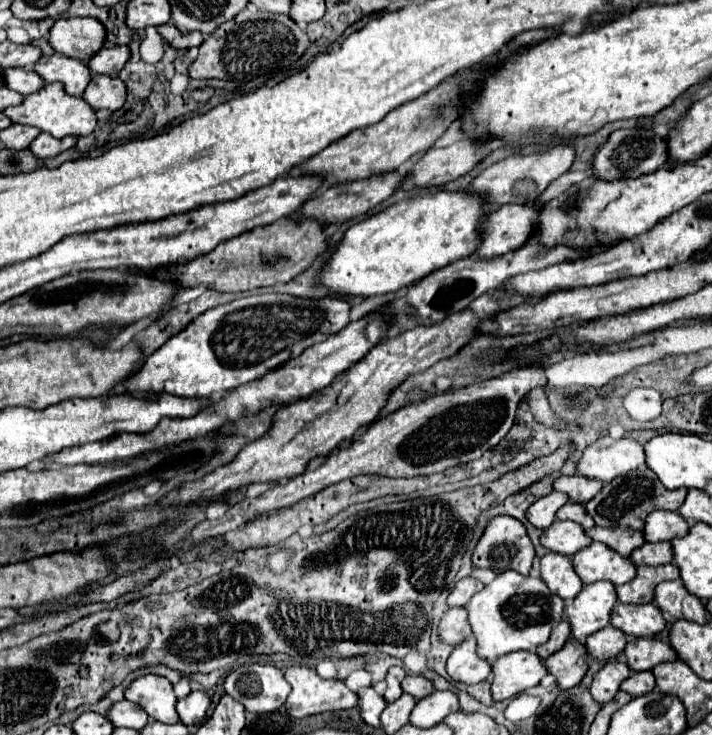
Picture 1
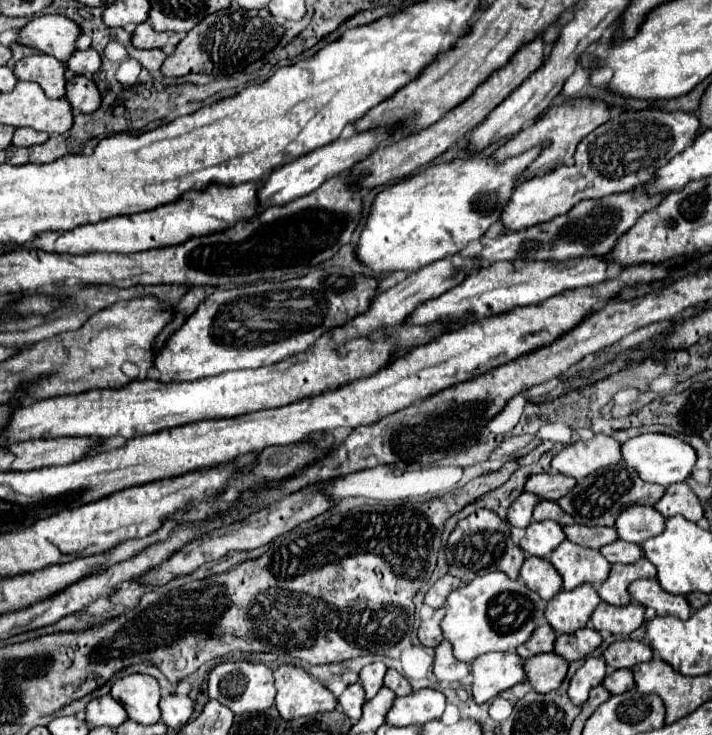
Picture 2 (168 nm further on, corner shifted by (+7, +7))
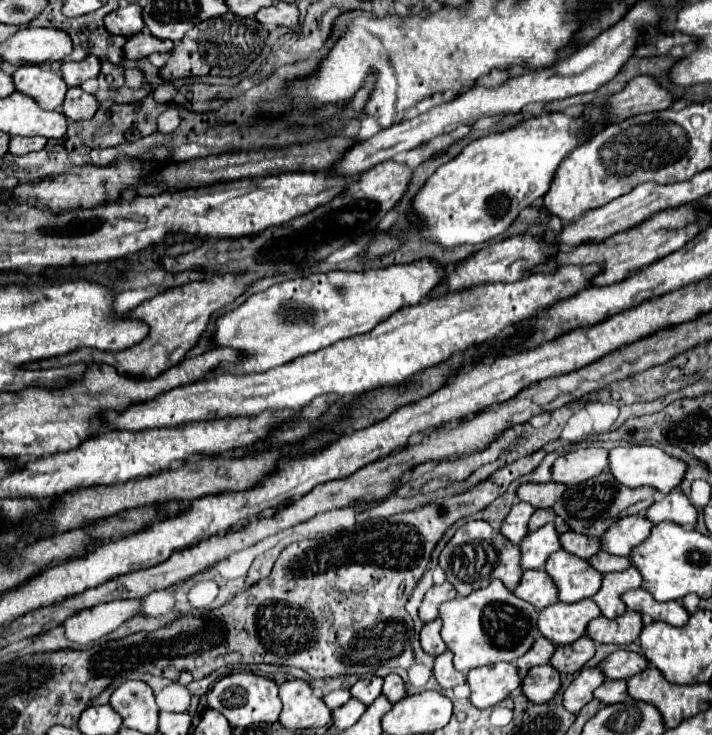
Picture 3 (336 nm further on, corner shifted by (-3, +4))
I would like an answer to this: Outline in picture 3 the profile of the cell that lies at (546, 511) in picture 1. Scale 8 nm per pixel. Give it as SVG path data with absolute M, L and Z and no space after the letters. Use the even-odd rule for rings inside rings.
M526 502L514 504L514 510L510 510L510 514L506 516L506 522L502 524L502 534L510 542L520 544L522 538L528 534L528 522L530 522L532 514L534 514L534 506L526 504Z

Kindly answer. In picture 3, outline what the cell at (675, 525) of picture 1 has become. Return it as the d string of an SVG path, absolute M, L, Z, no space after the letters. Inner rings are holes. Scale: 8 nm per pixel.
M632 514L620 518L602 536L602 550L616 556L628 556L634 546L642 544L650 536L652 528L654 524L646 518L646 514Z

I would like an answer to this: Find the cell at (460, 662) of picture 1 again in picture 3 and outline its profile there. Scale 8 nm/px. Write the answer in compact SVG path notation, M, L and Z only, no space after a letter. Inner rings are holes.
M446 650L446 652L440 654L440 656L436 656L434 676L436 676L436 680L438 680L438 684L440 684L442 688L454 688L454 686L466 682L466 676L454 668L450 650Z

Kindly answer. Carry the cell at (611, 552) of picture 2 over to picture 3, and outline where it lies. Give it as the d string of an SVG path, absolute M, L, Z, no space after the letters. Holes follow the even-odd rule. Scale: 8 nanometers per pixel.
M600 552L594 558L590 558L590 562L596 570L602 570L602 574L608 574L608 572L614 572L614 570L620 572L620 570L630 568L628 556L614 556L610 552Z

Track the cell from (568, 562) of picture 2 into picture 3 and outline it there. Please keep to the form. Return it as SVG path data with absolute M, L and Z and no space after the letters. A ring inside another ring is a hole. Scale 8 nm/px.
M566 550L554 552L544 570L558 586L560 602L578 602L594 596L602 586L602 572L598 572L586 558L576 558Z

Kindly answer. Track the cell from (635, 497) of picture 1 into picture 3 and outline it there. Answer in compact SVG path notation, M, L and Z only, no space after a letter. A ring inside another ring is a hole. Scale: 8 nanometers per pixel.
M602 472L596 478L590 478L582 484L570 486L566 490L566 494L552 506L552 510L558 516L562 516L564 522L570 524L570 528L574 532L580 532L586 536L602 536L618 518L626 516L632 506L642 504L642 510L646 504L650 506L654 502L654 494L656 494L654 488L648 488L648 486L628 488L628 486L620 484L610 472Z

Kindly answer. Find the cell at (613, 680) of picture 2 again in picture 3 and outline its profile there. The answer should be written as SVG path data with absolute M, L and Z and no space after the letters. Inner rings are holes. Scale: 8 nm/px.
M606 680L600 688L596 688L594 698L598 698L604 704L616 704L628 700L626 680Z

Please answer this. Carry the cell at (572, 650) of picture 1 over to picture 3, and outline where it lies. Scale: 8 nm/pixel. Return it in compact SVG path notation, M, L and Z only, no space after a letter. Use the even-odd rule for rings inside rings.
M542 664L528 670L522 682L522 692L528 696L530 702L550 702L560 686L560 672L554 670L554 666L550 664Z

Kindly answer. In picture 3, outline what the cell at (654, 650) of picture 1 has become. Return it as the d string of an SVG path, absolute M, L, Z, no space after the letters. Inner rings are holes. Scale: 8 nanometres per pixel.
M616 650L606 660L602 660L600 668L606 674L606 678L626 680L626 678L642 672L644 668L648 668L648 660L642 658L642 654L638 654L638 652Z

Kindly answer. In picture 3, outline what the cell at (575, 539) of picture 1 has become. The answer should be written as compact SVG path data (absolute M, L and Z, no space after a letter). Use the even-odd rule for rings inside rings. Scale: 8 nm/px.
M546 524L536 532L530 532L522 542L520 542L520 550L522 550L522 568L530 570L530 568L544 568L548 556L556 550L560 550L560 540L558 540L558 532L554 528L554 524Z

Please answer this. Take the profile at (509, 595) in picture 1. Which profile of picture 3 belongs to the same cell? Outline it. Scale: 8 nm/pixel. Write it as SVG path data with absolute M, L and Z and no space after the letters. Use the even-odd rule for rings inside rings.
M492 580L486 588L474 590L468 596L444 602L440 606L440 618L444 622L442 640L446 642L448 650L454 652L454 668L466 674L468 670L478 666L516 662L540 636L540 630L536 626L538 614L538 608L518 598L500 580Z

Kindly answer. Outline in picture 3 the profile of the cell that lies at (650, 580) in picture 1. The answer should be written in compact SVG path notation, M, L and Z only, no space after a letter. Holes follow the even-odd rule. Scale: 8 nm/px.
M630 566L628 570L606 574L602 580L602 588L592 598L600 606L600 610L606 618L616 618L626 612L626 604L622 602L622 594L628 590L640 588L640 586L642 586L642 576L640 576L638 568Z

